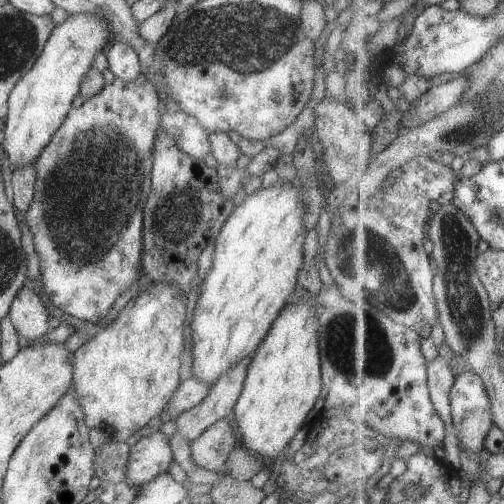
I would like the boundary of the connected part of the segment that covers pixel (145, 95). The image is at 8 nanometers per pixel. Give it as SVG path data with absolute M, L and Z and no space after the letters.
M137 74L130 81L122 81L114 77L113 81L104 84L97 94L91 95L91 98L86 98L79 107L70 108L67 111L61 126L55 130L55 134L49 139L47 146L33 163L35 192L28 209L23 213L23 220L32 236L33 248L39 260L38 269L42 278L42 288L46 292L46 297L55 308L69 314L69 316L97 323L109 310L115 297L118 297L123 289L128 289L135 281L138 281L141 276L141 273L138 272L138 266L142 247L142 210L144 202L147 200L147 194L151 190L152 150L156 134L159 132L160 111L159 96L154 86L143 74Z

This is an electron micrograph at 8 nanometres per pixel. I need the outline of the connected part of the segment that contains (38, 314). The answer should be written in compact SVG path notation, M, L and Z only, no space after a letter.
M23 284L15 293L7 315L23 342L40 337L50 330L47 324L48 311L28 284Z

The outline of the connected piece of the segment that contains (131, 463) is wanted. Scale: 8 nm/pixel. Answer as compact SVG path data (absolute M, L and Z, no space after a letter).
M159 431L140 437L128 447L123 482L130 487L138 487L156 474L167 471L173 460L168 438Z

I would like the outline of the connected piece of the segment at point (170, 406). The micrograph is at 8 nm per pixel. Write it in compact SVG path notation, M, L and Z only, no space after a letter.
M193 377L184 380L179 379L176 391L155 418L160 420L161 423L173 420L180 412L198 405L206 397L210 388Z

